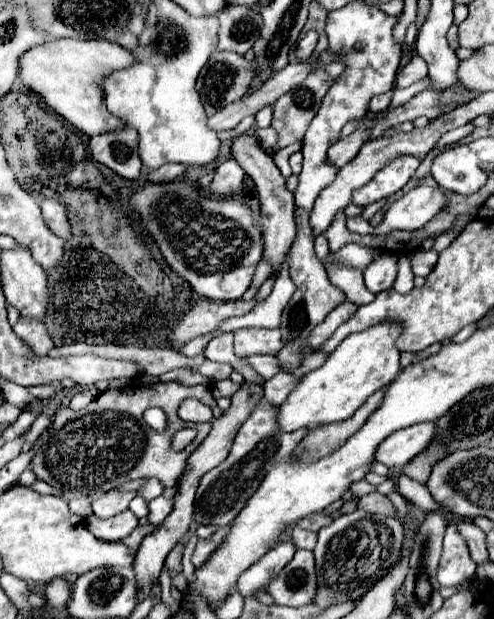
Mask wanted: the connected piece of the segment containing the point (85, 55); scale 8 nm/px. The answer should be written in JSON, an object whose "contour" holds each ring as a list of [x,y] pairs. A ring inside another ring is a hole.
{"contour":[[[50,39],[44,45],[38,45],[24,53],[24,57],[20,59],[20,77],[32,91],[44,97],[44,101],[56,113],[60,113],[82,133],[92,137],[116,127],[124,127],[124,121],[114,119],[114,115],[106,109],[104,79],[116,69],[130,67],[134,61],[136,59],[128,49],[104,39]]]}

